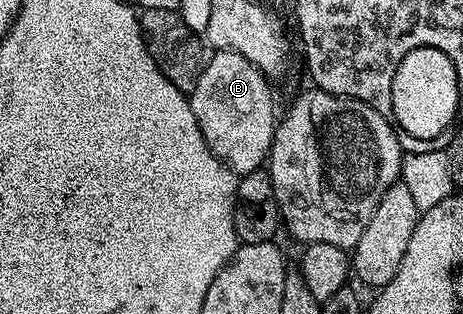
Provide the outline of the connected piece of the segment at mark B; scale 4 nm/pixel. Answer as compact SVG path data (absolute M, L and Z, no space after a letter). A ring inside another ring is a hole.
M214 51L212 53L213 57L206 59L204 61L201 77L199 82L195 86L195 90L191 93L188 93L189 105L191 110L195 114L195 122L199 122L199 130L203 134L203 138L207 142L207 146L211 149L216 156L221 159L226 166L231 169L232 172L236 172L238 177L243 177L248 174L248 172L258 171L268 161L269 152L273 148L273 129L275 127L275 116L273 120L273 96L269 93L269 84L270 81L264 76L259 69L255 67L253 63L250 62L243 54L238 52L219 52Z

